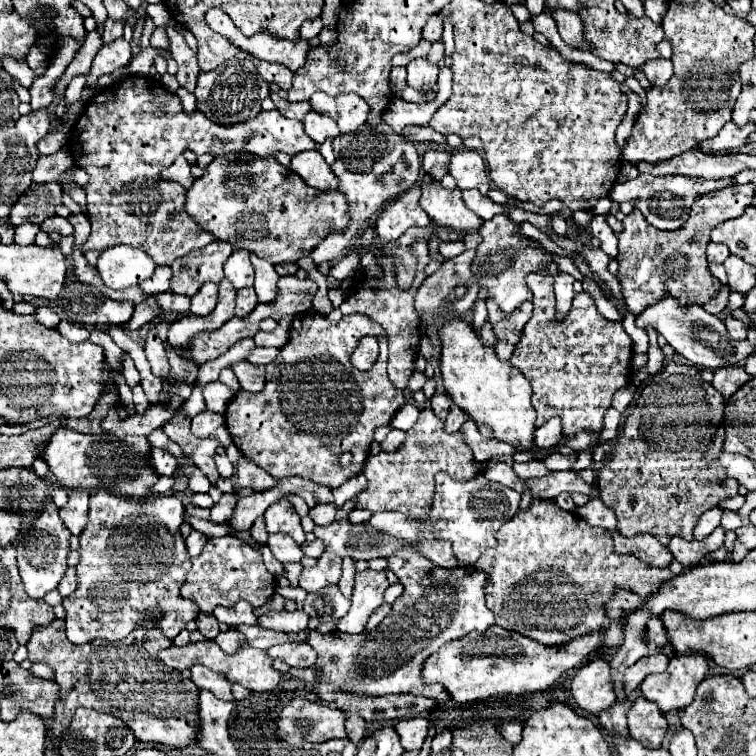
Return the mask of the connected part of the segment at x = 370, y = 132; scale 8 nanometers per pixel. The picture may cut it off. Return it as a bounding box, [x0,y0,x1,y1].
[311,124,421,264]

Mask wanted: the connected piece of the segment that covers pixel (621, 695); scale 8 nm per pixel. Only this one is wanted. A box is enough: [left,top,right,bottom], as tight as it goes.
[611,612,649,700]

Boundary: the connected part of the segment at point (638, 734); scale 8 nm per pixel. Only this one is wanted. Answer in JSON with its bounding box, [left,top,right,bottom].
[627,698,667,748]

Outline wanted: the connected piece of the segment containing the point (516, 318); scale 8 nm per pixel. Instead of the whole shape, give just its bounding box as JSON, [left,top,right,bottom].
[487,300,533,344]

